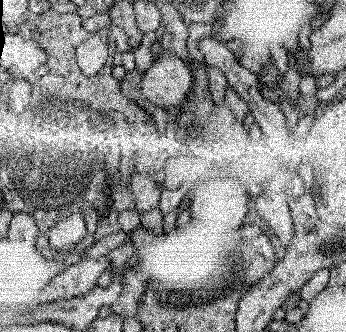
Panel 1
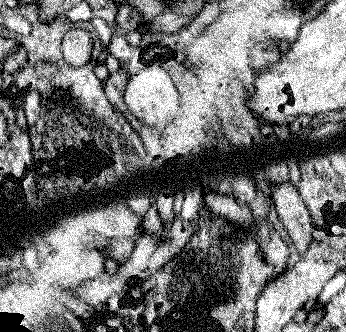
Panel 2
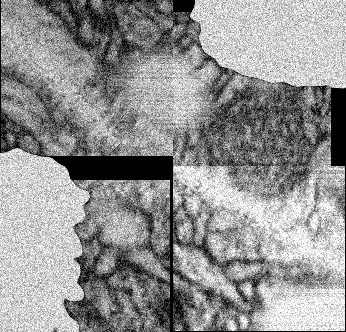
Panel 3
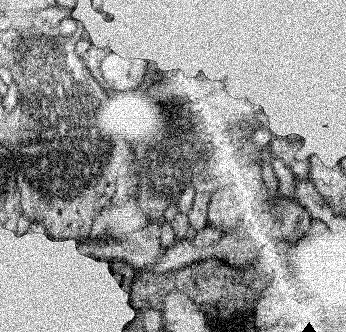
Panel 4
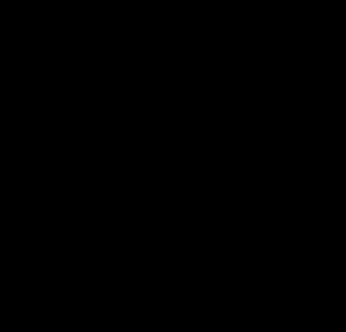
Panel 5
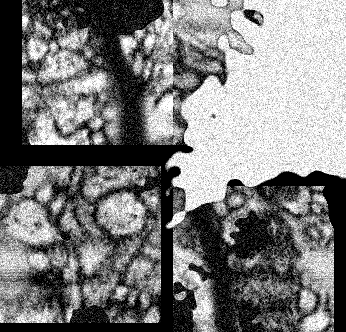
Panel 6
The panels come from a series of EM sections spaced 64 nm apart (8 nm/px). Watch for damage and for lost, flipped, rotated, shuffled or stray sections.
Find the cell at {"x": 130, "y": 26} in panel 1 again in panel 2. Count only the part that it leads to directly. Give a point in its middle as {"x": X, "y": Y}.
{"x": 101, "y": 5}

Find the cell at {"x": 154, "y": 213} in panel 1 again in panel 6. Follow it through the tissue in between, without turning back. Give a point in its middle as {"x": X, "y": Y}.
{"x": 37, "y": 47}

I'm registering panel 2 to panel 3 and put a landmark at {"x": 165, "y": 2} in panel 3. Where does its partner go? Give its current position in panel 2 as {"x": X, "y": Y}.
{"x": 168, "y": 20}

